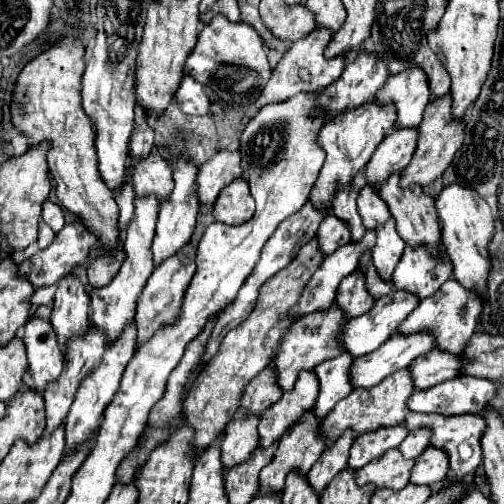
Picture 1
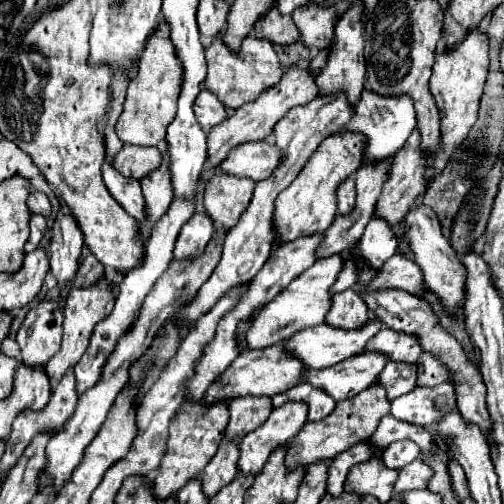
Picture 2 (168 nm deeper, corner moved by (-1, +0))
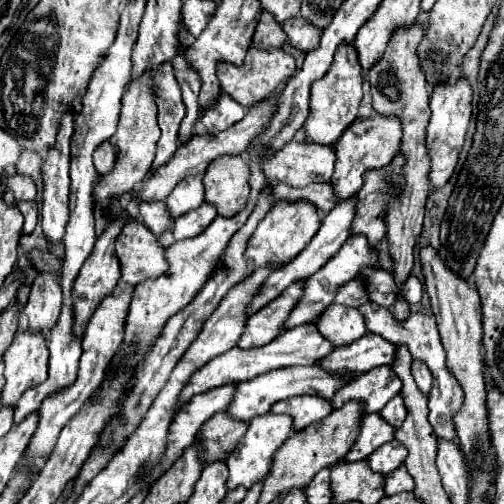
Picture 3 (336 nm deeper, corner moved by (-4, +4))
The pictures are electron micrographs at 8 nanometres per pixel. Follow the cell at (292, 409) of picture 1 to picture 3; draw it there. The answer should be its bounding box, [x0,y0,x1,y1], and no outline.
[227,412,295,488]

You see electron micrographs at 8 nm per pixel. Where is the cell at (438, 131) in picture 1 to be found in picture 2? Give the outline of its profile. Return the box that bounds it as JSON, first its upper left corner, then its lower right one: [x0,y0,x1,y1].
[376,130,426,226]

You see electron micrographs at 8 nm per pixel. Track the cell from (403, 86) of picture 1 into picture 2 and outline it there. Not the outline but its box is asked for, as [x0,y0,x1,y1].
[344,92,416,164]

